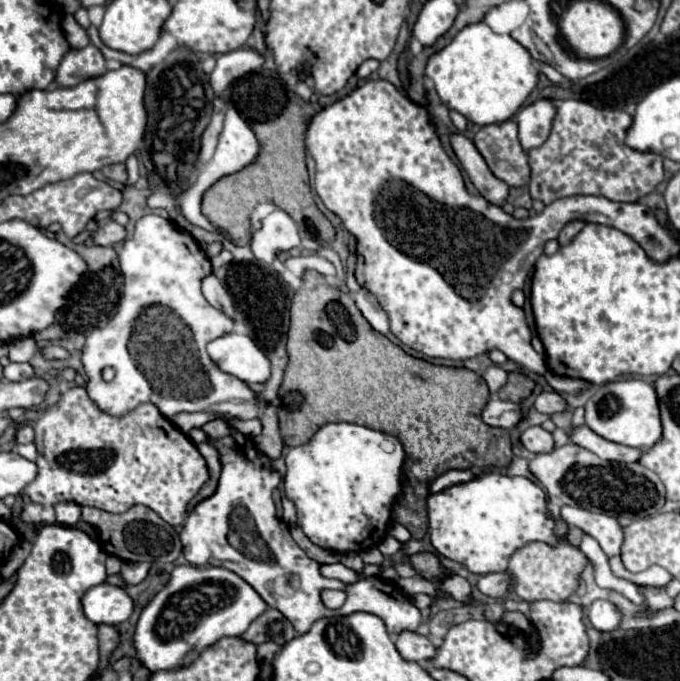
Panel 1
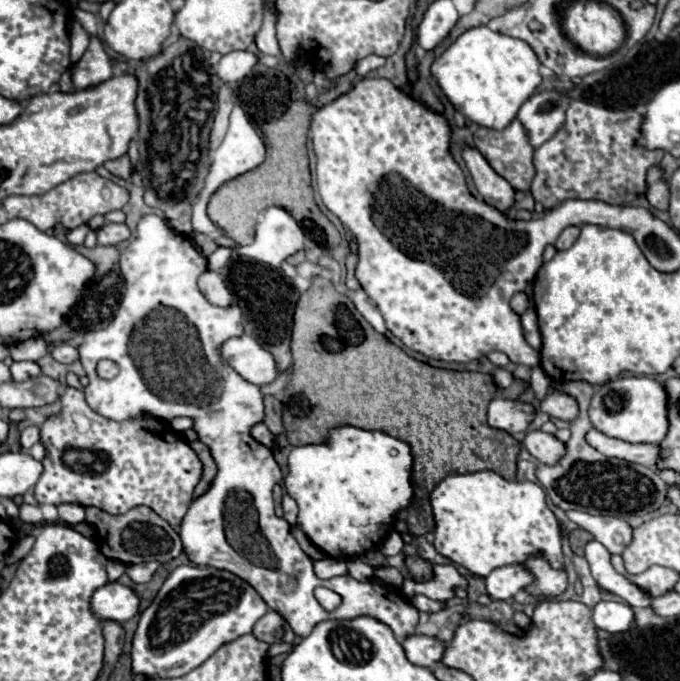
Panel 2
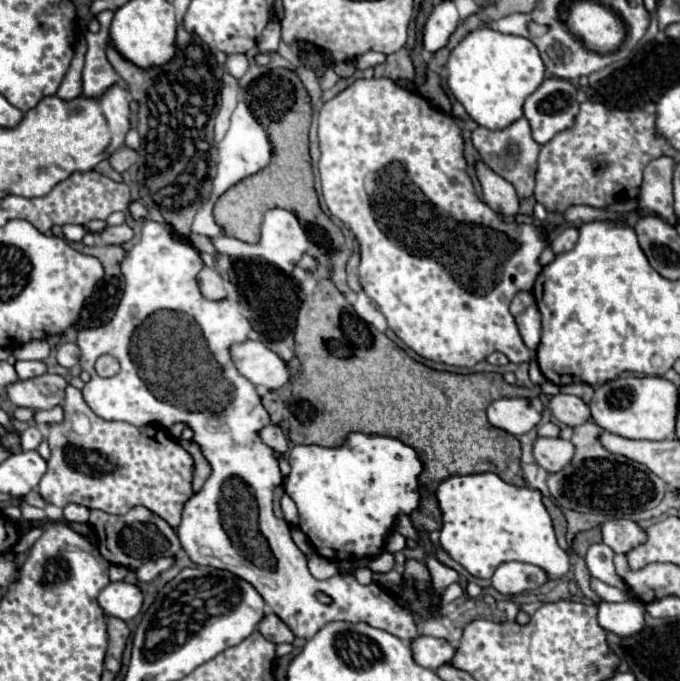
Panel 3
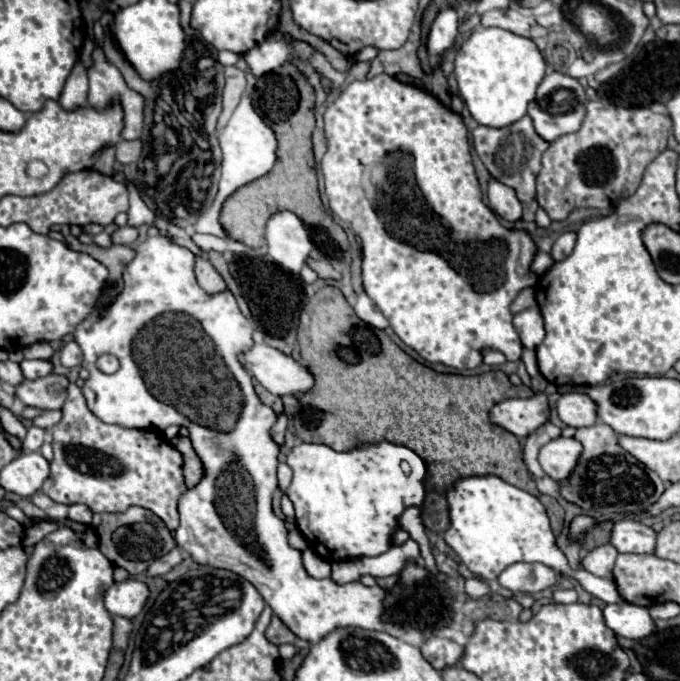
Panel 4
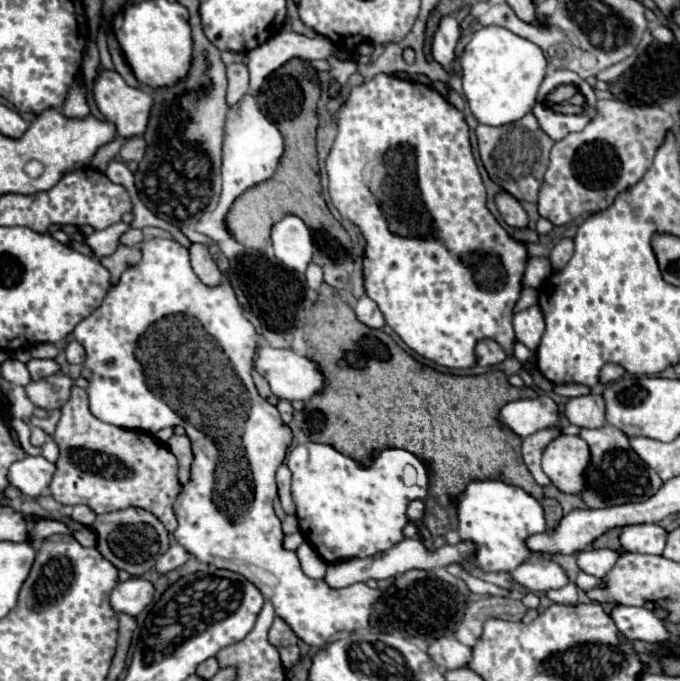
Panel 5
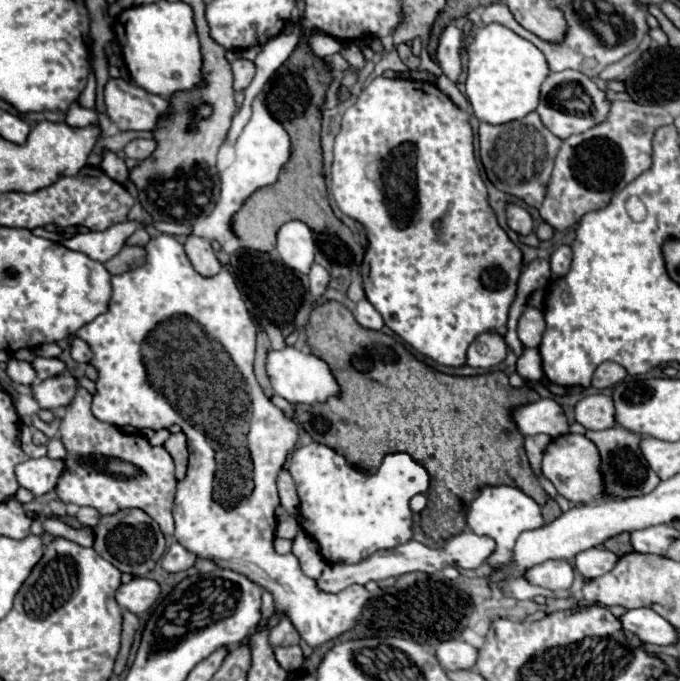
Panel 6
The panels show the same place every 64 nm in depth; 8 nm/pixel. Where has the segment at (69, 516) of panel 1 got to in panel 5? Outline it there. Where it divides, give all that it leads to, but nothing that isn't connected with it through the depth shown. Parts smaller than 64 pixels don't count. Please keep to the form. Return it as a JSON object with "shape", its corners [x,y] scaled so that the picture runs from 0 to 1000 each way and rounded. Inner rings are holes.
{"shape":[[[118,740],[118,743],[109,743],[106,761],[109,761],[112,767],[124,769],[124,772],[135,772],[135,767],[138,767],[141,755],[138,755],[138,749],[135,749],[135,746],[129,746],[129,743],[121,743],[121,740]]]}

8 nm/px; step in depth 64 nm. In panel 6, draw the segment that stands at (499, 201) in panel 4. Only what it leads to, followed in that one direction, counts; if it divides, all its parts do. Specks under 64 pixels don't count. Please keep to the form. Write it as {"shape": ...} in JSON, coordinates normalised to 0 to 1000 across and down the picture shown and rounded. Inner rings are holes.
{"shape":[[[744,300],[744,320],[747,320],[747,332],[762,341],[762,344],[779,344],[782,341],[782,320],[779,314],[762,302],[762,300]]]}

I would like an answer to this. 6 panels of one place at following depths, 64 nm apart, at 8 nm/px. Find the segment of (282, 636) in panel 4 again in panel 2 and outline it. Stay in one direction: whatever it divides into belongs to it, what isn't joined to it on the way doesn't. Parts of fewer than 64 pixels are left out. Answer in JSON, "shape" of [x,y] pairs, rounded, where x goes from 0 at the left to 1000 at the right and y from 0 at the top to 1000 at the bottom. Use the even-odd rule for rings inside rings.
{"shape":[[[394,896],[371,922],[371,931],[385,940],[385,943],[394,943],[394,946],[403,946],[403,943],[424,943],[429,946],[432,940],[432,928],[429,922],[424,919],[424,913],[403,896]]]}

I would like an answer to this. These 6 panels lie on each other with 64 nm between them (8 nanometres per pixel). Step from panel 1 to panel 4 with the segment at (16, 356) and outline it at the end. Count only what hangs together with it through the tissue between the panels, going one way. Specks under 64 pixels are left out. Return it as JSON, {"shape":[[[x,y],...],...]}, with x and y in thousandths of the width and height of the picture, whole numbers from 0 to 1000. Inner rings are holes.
{"shape":[[[50,502],[44,508],[38,508],[32,514],[35,526],[59,526],[59,529],[74,529],[74,523],[79,520],[76,508],[71,502]]]}

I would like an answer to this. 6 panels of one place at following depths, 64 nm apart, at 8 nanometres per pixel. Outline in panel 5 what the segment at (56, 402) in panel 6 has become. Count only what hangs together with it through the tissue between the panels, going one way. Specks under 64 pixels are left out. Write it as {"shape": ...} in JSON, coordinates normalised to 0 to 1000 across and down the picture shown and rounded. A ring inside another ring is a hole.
{"shape":[[[76,549],[71,555],[44,561],[41,567],[35,567],[38,584],[65,602],[82,602],[91,599],[100,584],[103,584],[103,570],[106,570],[106,558],[94,549]]]}

